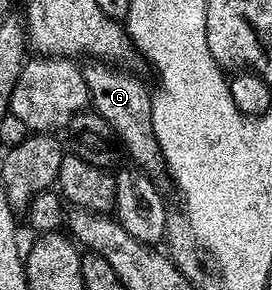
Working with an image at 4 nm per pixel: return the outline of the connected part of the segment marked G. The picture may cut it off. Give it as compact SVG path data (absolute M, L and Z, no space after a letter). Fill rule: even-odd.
M96 59L90 60L84 66L85 82L89 88L89 100L91 102L92 112L103 115L103 119L107 119L107 123L111 123L113 128L114 138L129 152L129 157L134 166L139 169L144 169L146 173L156 174L156 169L160 170L163 165L163 154L159 143L155 139L155 131L151 123L151 103L153 102L153 94L150 86L145 86L139 78L133 73L128 73L128 68L122 67L117 63L108 61L99 61Z

